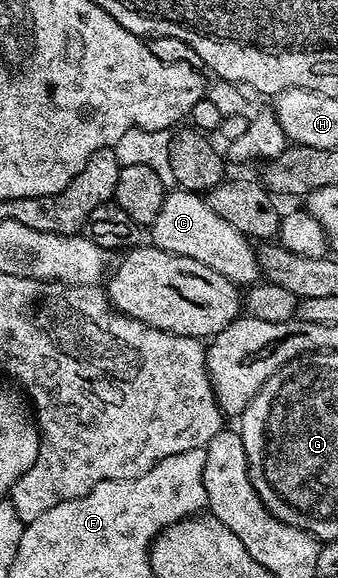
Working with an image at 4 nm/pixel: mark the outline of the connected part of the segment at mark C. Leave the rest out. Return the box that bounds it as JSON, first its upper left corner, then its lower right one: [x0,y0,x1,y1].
[148,188,260,288]

